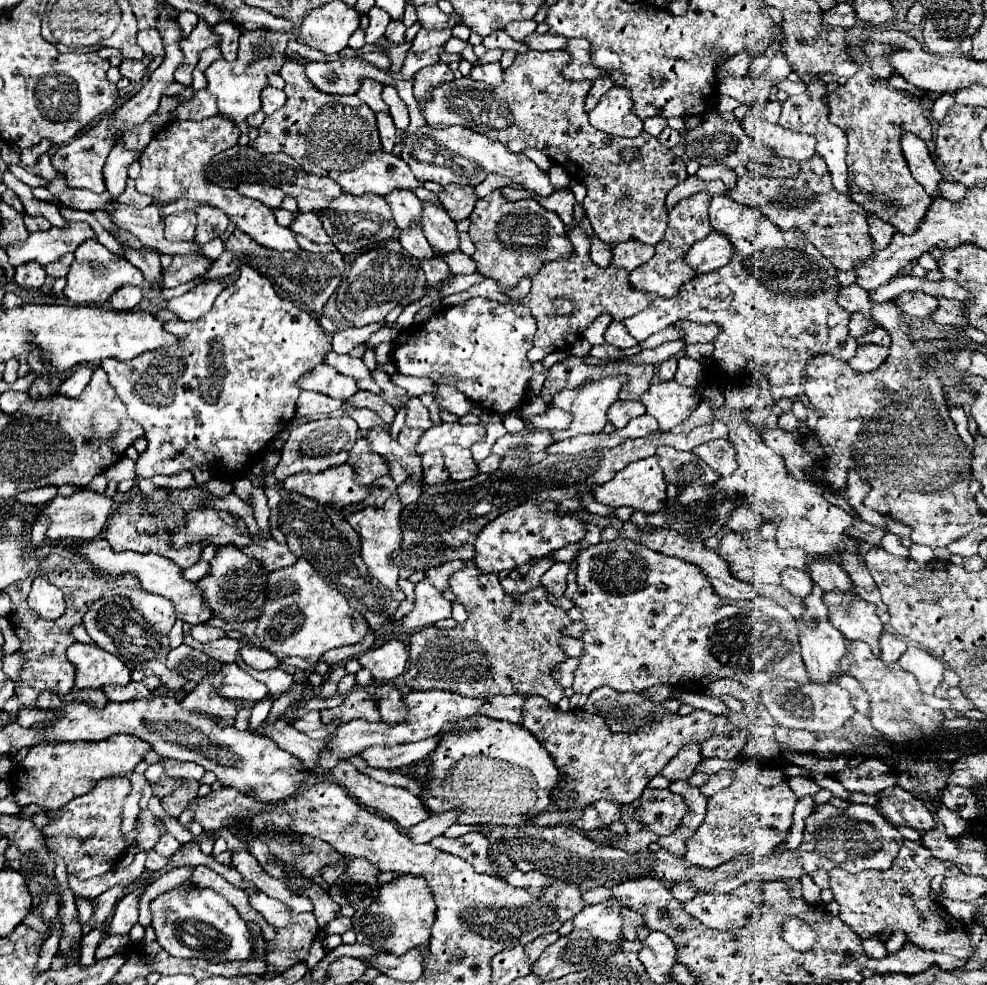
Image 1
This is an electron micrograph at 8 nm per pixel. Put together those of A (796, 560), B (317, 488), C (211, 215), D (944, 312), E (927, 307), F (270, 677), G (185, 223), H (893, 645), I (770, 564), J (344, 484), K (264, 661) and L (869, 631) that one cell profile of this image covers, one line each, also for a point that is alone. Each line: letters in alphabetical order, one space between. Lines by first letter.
A I
B J
C
D
E
F
G
H
K
L

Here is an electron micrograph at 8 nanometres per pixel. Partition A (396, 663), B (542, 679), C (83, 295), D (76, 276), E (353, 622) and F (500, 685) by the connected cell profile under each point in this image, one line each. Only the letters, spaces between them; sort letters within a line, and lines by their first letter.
A
B F
C D
E

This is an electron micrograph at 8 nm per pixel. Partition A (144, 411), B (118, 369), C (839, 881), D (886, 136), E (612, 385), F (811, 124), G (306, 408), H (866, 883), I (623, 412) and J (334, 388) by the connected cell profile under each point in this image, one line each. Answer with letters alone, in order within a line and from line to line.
A B
C H
D
E
F
G
I
J

